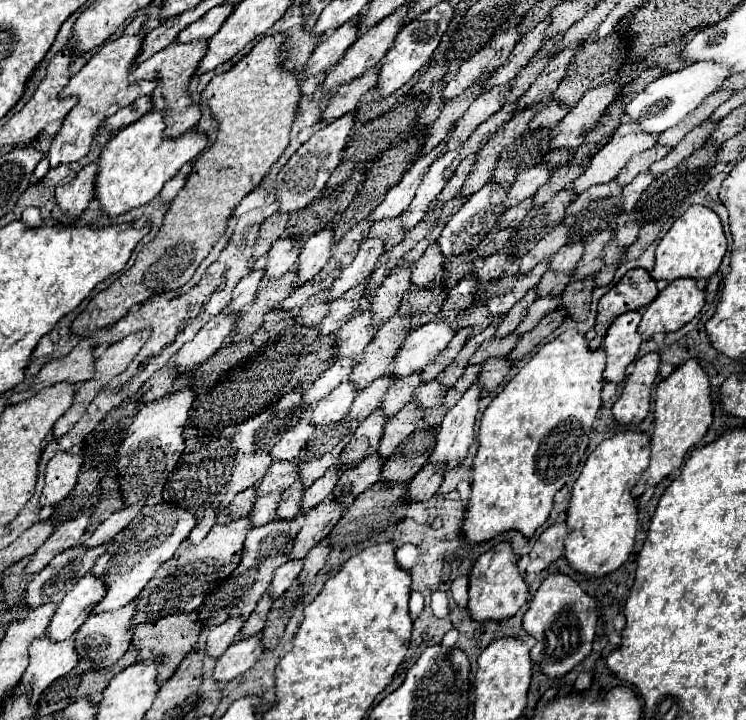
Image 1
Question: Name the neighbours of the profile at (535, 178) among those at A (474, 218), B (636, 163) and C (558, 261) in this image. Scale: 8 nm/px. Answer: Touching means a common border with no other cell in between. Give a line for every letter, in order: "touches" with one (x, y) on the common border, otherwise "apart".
A: touches (505, 198)
B: apart
C: apart

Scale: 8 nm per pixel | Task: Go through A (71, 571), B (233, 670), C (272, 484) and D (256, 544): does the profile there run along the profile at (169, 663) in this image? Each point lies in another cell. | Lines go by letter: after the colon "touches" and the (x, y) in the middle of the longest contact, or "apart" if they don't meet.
A: apart
B: apart
C: apart
D: touches (200, 619)

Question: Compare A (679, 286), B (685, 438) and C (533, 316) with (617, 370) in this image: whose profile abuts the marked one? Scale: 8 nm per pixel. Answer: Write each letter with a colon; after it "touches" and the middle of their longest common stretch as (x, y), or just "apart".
A: touches (638, 326)
B: apart
C: apart

